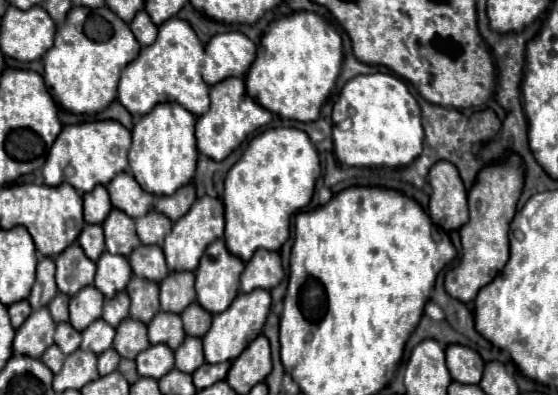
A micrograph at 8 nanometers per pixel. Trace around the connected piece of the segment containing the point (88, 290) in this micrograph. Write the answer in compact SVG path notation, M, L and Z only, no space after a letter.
M87 285L83 287L75 297L71 297L71 303L69 303L69 313L71 313L71 319L69 323L77 329L77 331L83 331L87 325L91 325L97 317L101 317L101 307L103 307L103 293L93 287L93 285Z

